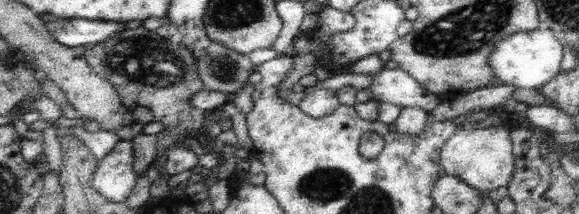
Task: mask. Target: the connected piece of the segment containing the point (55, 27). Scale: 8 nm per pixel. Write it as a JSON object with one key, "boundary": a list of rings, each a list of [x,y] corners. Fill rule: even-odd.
{"boundary":[[[85,18],[57,19],[47,22],[46,28],[58,44],[71,49],[98,44],[123,31],[123,26],[105,26],[105,22],[89,22]]]}

